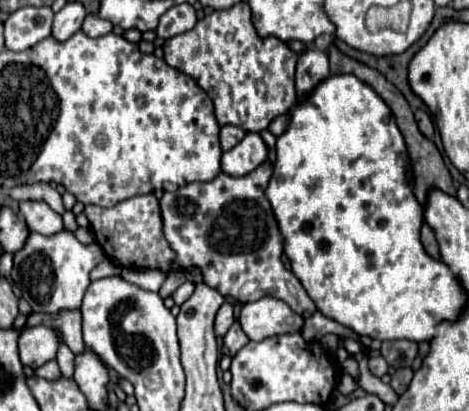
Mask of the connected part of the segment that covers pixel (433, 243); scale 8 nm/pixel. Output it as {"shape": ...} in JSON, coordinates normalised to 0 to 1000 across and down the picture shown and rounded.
{"shape":[[[910,545],[898,550],[898,589],[902,589],[906,613],[910,613],[919,628],[936,633],[936,599],[932,599],[932,584],[928,584],[923,560],[919,560]]]}

